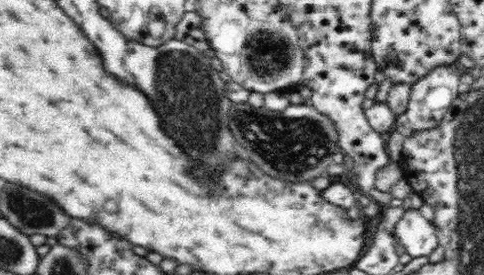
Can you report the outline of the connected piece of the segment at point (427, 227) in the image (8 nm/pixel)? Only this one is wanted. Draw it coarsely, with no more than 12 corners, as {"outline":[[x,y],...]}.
{"outline":[[415,208],[393,236],[413,258],[438,247],[435,226]]}

